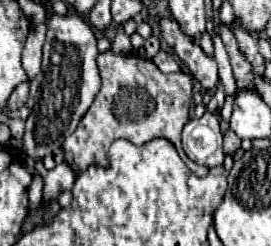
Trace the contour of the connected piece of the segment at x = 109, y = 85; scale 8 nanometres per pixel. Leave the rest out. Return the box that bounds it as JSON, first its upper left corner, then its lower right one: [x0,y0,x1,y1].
[63,51,209,177]

